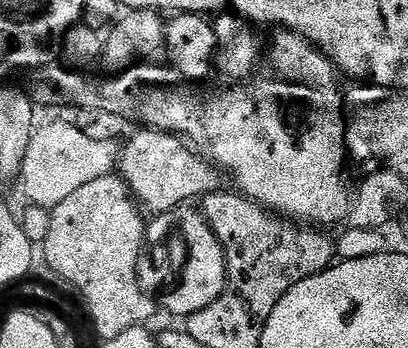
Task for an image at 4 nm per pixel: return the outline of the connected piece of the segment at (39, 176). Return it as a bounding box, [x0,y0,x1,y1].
[19,120,120,210]

